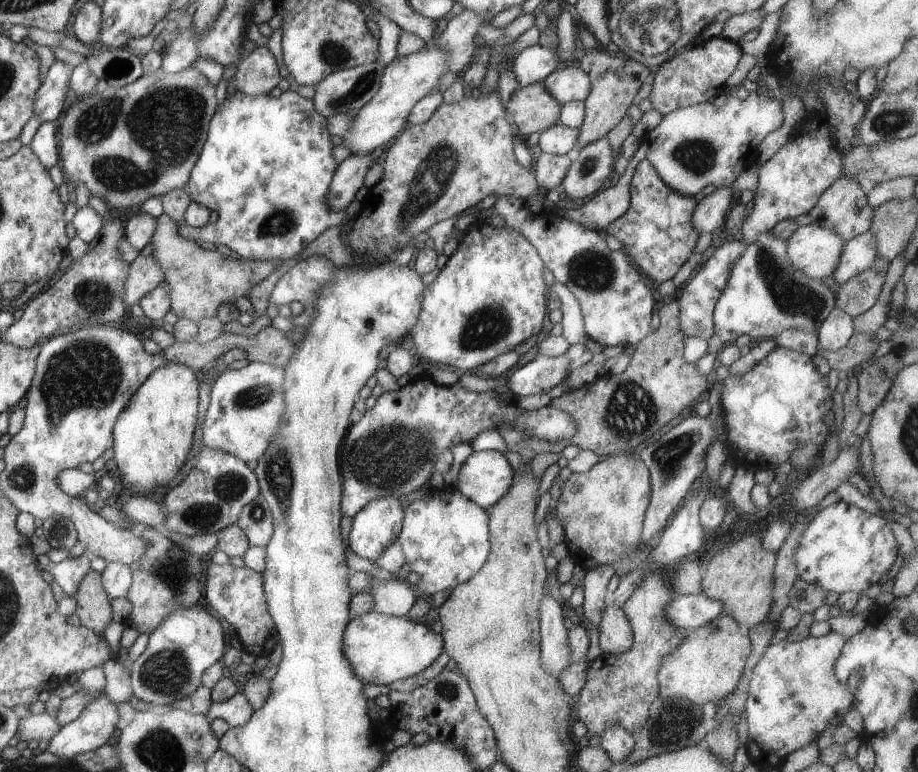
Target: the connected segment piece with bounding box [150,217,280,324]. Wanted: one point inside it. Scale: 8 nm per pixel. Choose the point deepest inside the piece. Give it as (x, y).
(199, 281)

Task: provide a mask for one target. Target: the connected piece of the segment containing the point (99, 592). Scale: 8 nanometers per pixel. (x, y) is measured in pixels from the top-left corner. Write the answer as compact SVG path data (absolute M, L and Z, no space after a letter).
M92 569L86 572L78 584L78 593L74 596L78 606L75 613L82 627L104 635L104 630L112 622L112 608L109 596L100 584L100 576L102 574Z

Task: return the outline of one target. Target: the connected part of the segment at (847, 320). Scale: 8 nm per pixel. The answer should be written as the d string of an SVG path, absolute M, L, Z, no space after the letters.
M834 304L834 310L818 326L818 346L824 351L838 351L848 344L854 334L853 319Z

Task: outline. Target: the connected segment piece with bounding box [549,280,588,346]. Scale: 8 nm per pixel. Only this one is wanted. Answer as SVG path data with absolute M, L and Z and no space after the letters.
M556 280L549 291L555 292L561 301L562 336L570 342L570 346L574 344L585 344L588 340L584 332L584 320L580 309L580 304L576 300L576 296L570 292L566 284L561 284Z

